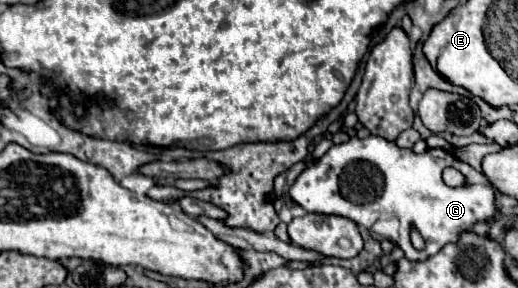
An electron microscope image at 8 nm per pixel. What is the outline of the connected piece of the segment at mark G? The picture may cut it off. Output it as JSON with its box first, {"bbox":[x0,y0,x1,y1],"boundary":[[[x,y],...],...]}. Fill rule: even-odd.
{"bbox":[288,135,500,261],"boundary":[[[372,135],[366,139],[352,137],[342,145],[332,145],[318,163],[312,163],[300,173],[288,189],[288,197],[306,211],[348,217],[364,225],[376,239],[378,235],[372,231],[374,221],[396,217],[402,227],[402,251],[410,261],[422,261],[436,255],[446,243],[456,243],[462,231],[468,231],[478,221],[496,221],[500,209],[494,203],[494,193],[484,173],[472,169],[444,149],[428,149],[416,155],[412,149],[400,149],[396,143]],[[446,167],[460,169],[466,183],[448,187],[442,181],[442,169]],[[410,229],[418,229],[424,237],[424,251],[412,247]]]}

